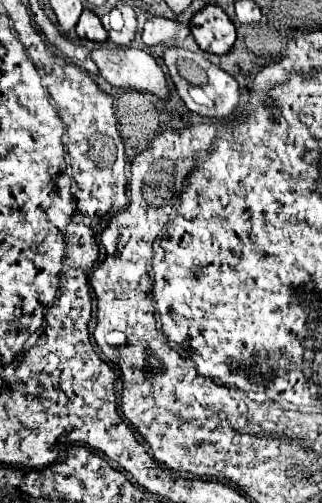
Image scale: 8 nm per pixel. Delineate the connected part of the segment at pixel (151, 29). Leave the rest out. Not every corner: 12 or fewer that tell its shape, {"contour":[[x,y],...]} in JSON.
{"contour":[[155,16],[143,26],[143,42],[171,44],[179,22]]}

